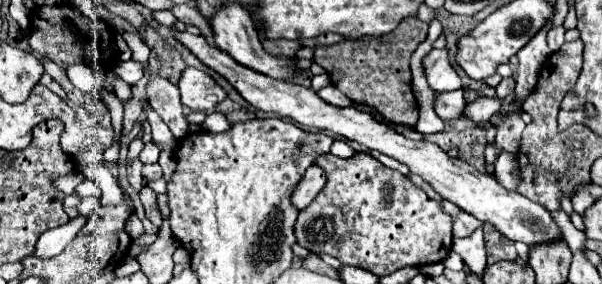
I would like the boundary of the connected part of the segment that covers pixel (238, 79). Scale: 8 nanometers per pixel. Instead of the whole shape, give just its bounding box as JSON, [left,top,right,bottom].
[174,31,562,245]

